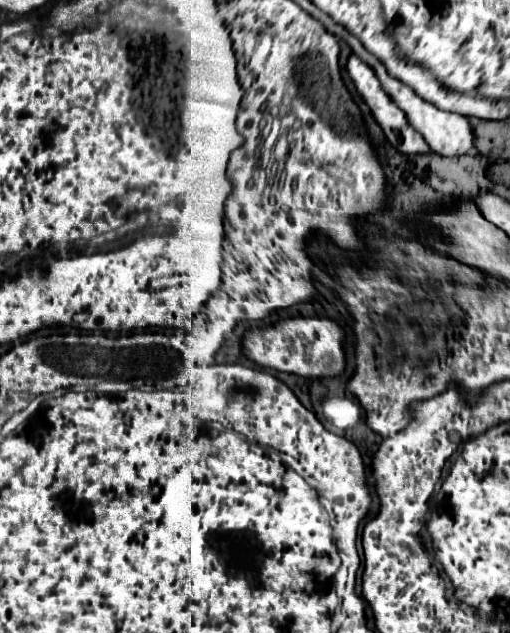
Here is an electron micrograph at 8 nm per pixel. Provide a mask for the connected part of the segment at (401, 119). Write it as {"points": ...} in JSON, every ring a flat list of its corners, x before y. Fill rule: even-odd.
{"points":[[351,55,349,61,347,61,347,73,349,73,351,81,355,83,355,89,359,91,359,95,363,97,363,101,369,105,369,109,371,109,375,121,381,125,381,129,383,129,387,141,389,141,397,151,401,151,401,153,429,153,429,151,431,151,429,145,423,141,423,137,419,137,419,133,415,133,415,129,411,129,411,125,409,125,407,119,405,119,405,113,403,113,403,111,391,101,391,97,383,91,379,79,375,77,373,69,371,69,367,63,363,63,357,55]]}

